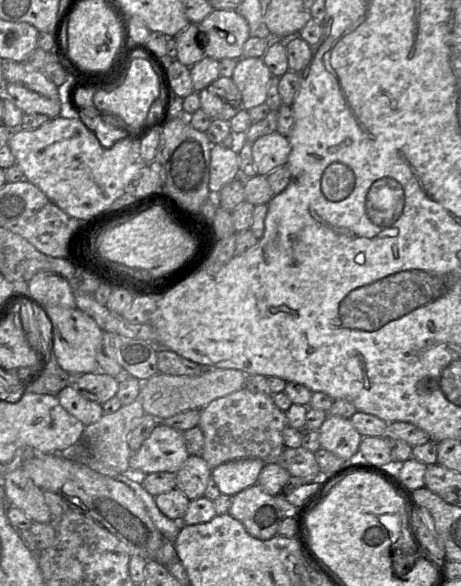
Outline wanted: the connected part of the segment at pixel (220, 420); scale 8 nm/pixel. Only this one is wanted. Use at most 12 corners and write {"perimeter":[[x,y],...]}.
{"perimeter":[[243,387],[201,409],[211,469],[278,463],[286,413]]}

